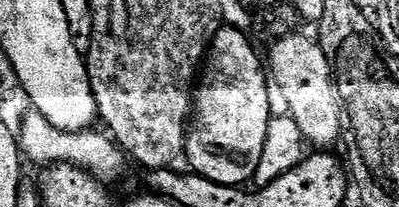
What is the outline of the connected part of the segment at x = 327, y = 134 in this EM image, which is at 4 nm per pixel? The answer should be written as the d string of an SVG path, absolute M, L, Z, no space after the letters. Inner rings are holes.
M299 35L281 36L270 45L269 76L277 92L279 87L287 103L286 111L297 122L304 141L308 145L316 144L316 149L323 150L338 138L343 124L345 128L345 109L335 86L333 65L323 53L323 47L312 37L310 40Z

